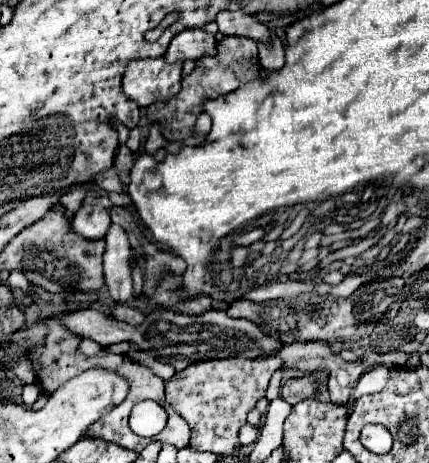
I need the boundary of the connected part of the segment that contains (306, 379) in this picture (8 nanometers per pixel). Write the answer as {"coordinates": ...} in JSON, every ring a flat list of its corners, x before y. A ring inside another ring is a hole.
{"coordinates":[[314,372,314,374,302,376,302,378,290,378,282,386,282,398,292,406,310,396,318,396,320,400,326,402,326,400,330,400,328,390,326,390,326,380,328,380,328,374,324,374,324,372]]}

